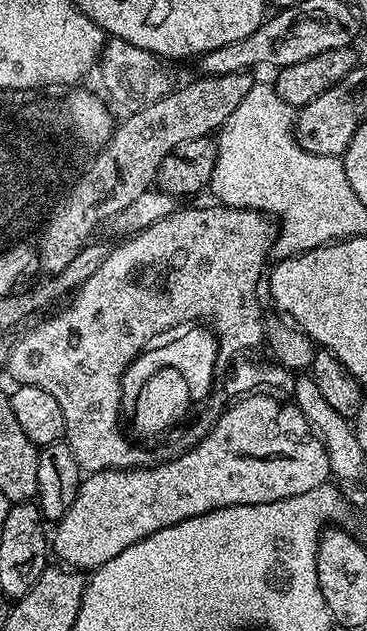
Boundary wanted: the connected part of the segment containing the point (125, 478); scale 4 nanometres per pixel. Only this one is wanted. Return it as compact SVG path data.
M247 395L244 401L227 409L215 421L215 426L199 441L199 446L188 448L180 457L168 459L150 467L134 469L106 469L87 473L80 480L77 499L73 507L53 529L53 553L64 566L75 571L94 571L109 563L125 547L161 531L173 527L185 519L211 513L234 505L273 503L277 499L289 499L293 495L305 495L313 487L328 484L332 476L329 455L318 433L294 403L288 403L275 395Z

